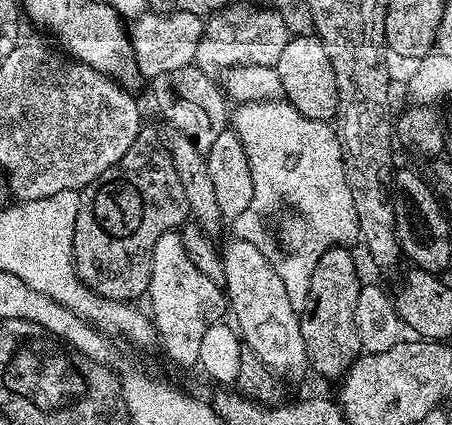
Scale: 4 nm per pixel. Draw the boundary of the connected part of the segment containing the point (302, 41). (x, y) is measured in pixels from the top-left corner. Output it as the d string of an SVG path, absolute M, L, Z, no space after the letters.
M299 33L291 37L274 69L281 77L283 95L286 100L302 115L324 121L336 118L339 109L337 77L333 71L329 53L318 37L312 37L307 33Z

